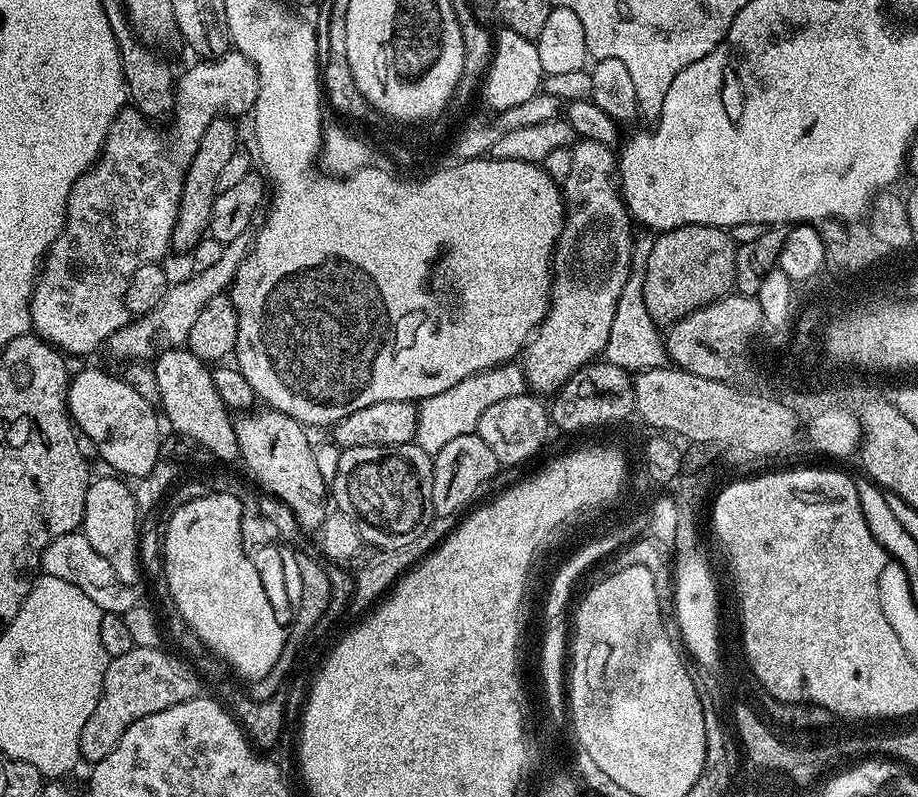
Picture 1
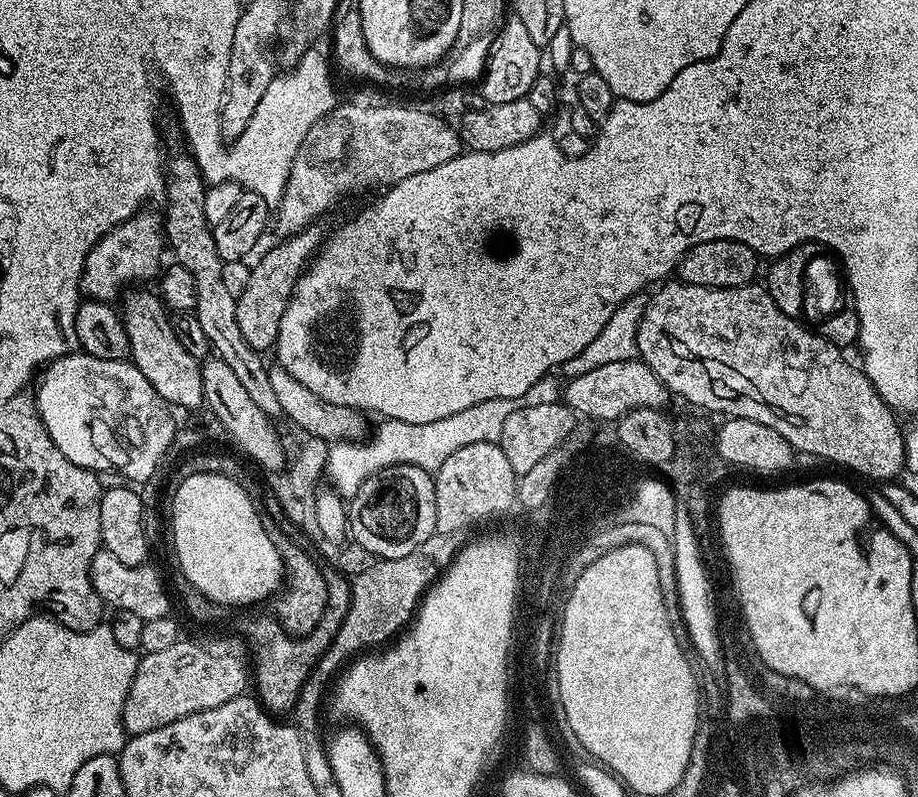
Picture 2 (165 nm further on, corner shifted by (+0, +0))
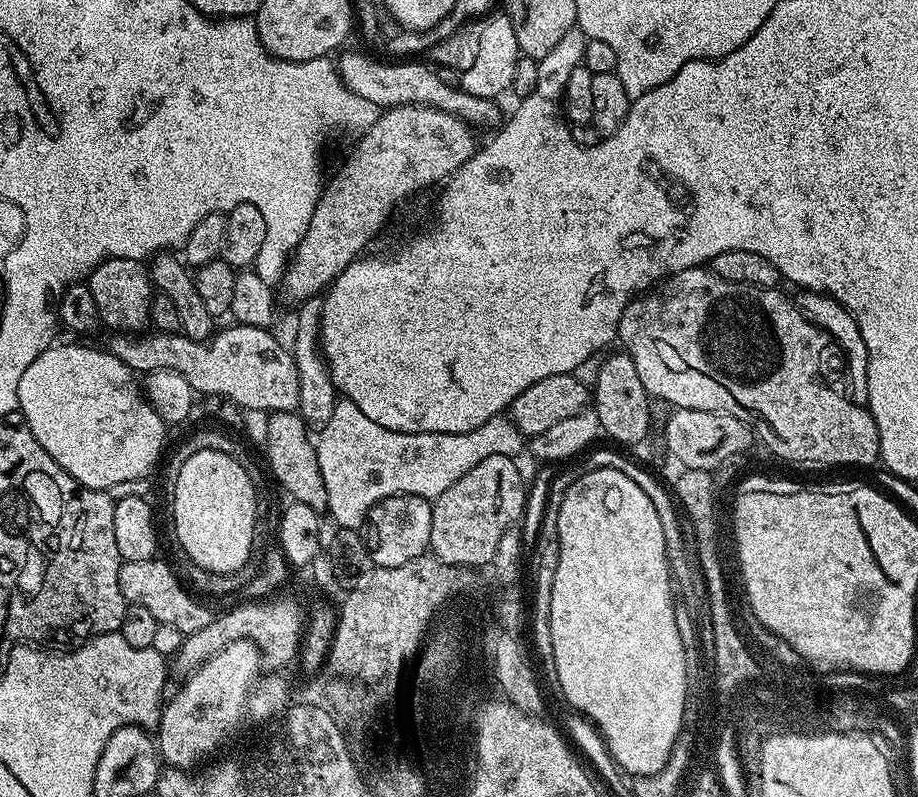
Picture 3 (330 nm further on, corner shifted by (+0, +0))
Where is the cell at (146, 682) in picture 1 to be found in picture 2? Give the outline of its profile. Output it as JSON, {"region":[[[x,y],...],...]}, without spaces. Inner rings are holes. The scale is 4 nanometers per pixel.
{"region":[[[182,638],[174,642],[167,650],[158,654],[144,652],[139,657],[140,665],[136,671],[134,682],[130,686],[130,694],[124,703],[124,731],[129,737],[146,734],[150,730],[158,730],[158,726],[170,726],[170,722],[178,722],[178,718],[186,718],[186,714],[194,714],[202,710],[214,710],[222,706],[222,702],[230,702],[234,698],[245,695],[250,684],[250,664],[246,652],[232,640],[188,640]]]}

